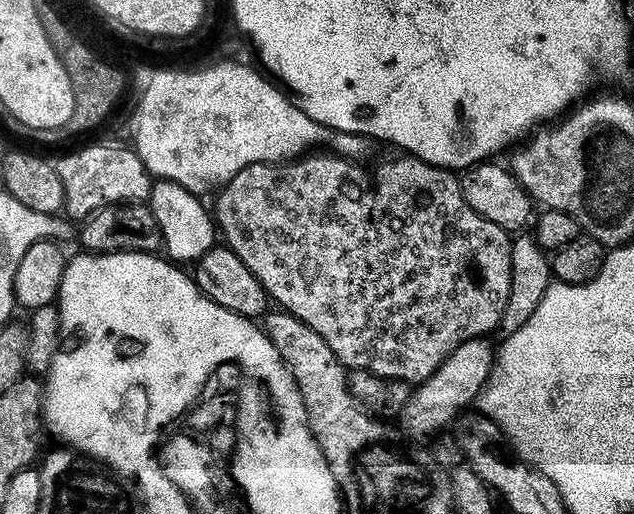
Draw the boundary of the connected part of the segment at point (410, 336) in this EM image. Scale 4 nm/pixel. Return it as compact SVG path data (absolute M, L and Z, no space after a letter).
M309 154L304 158L294 158L288 162L280 164L250 164L248 168L244 168L239 174L235 174L235 178L231 178L227 183L220 185L217 196L217 212L215 208L215 224L219 229L219 236L228 247L232 248L235 254L239 254L239 258L243 258L243 266L247 266L247 270L251 270L251 274L255 274L255 278L259 278L259 282L264 286L266 294L270 301L278 309L290 312L295 318L302 320L307 326L311 326L311 330L315 330L315 334L319 334L319 338L323 338L323 342L327 342L327 346L331 346L331 350L339 357L346 369L356 370L358 372L373 372L377 376L389 376L393 380L408 382L408 380L418 380L424 382L429 380L437 373L441 364L445 359L460 346L464 340L472 340L474 338L484 337L485 332L489 332L492 328L496 329L501 322L503 314L503 306L507 304L507 294L511 288L511 236L499 226L495 226L495 222L487 222L487 218L483 218L479 214L475 214L475 210L471 210L471 206L467 206L467 202L461 193L460 179L450 169L440 168L434 164L423 162L417 156L408 154L397 154L394 160L385 160L373 173L369 173L367 169L360 168L356 159L349 159L346 156L336 154L321 154L325 156L313 156L317 154Z

